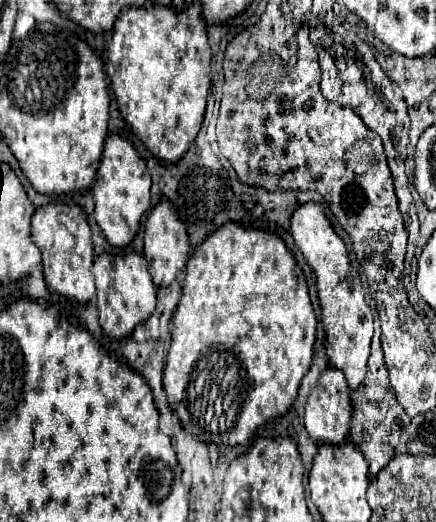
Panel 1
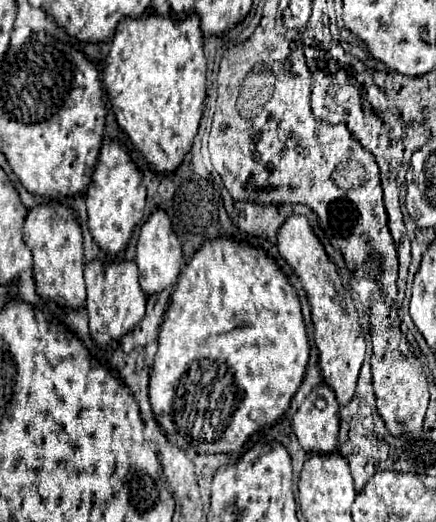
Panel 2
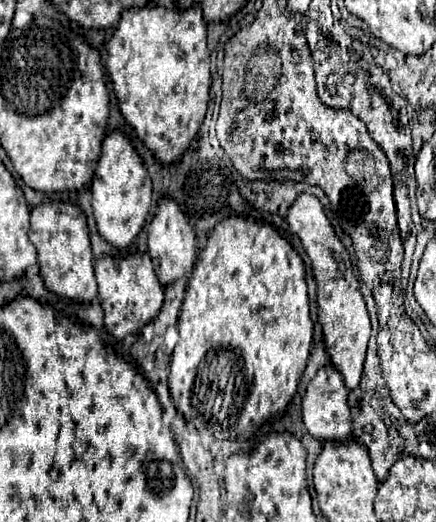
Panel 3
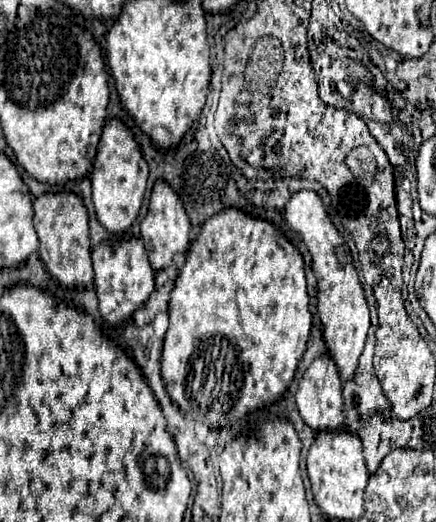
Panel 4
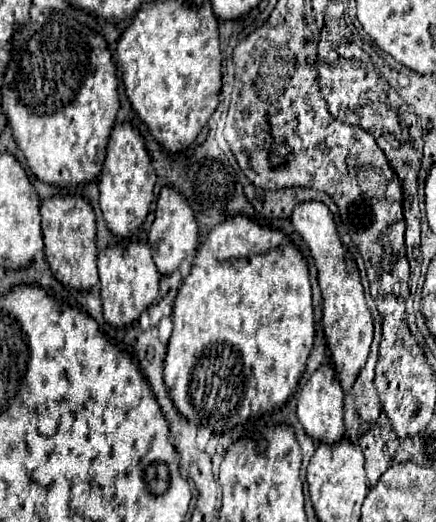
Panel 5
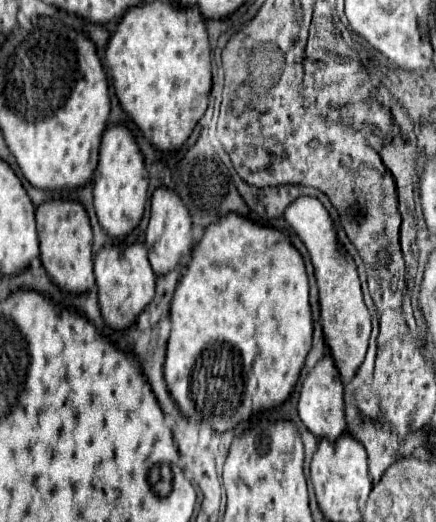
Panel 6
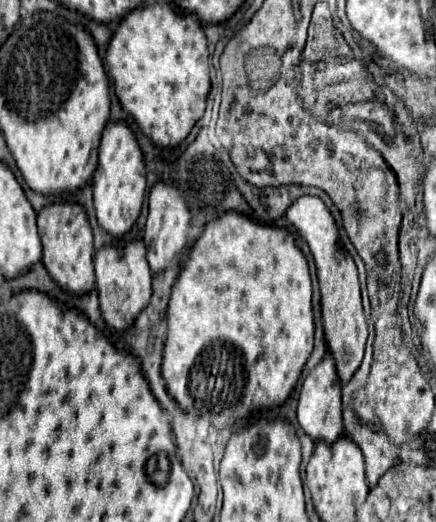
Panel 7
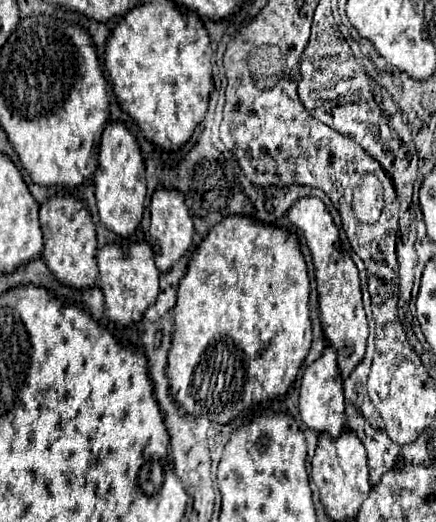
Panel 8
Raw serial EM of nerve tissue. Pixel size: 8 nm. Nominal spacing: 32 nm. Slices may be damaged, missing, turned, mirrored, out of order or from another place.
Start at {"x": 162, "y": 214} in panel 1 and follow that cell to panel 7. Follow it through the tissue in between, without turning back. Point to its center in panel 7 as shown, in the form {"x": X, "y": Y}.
{"x": 165, "y": 233}

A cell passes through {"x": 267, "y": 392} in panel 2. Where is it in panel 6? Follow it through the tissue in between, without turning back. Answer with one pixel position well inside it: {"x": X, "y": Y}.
{"x": 241, "y": 320}

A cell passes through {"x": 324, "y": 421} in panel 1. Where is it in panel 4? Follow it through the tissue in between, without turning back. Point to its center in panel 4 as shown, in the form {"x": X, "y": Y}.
{"x": 319, "y": 400}

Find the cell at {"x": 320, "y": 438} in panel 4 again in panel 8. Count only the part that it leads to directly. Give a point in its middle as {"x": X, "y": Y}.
{"x": 340, "y": 472}

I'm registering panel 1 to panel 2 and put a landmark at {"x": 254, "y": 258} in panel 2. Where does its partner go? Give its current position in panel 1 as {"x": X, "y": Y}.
{"x": 264, "y": 241}

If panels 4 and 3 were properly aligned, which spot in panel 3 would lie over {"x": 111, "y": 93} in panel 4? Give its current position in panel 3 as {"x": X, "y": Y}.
{"x": 112, "y": 103}

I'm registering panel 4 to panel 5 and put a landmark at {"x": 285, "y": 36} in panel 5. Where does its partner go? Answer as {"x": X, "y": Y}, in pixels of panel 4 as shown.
{"x": 273, "y": 26}

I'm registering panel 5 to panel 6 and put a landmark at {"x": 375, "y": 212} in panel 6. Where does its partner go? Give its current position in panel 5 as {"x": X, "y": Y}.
{"x": 381, "y": 217}

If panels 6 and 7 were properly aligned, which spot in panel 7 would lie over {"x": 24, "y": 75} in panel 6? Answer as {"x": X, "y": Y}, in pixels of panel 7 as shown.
{"x": 26, "y": 71}

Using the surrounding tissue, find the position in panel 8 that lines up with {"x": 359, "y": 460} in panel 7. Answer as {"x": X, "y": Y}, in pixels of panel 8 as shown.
{"x": 362, "y": 456}

